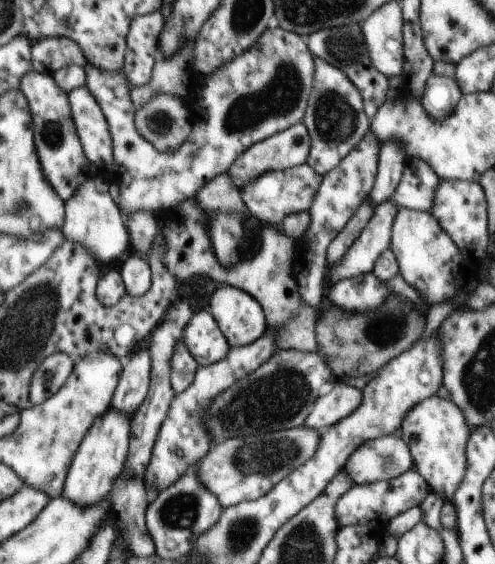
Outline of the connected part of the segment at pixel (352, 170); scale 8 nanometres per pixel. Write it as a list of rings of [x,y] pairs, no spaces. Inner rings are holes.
[[[369,131],[332,171],[323,175],[318,193],[308,209],[310,225],[308,231],[295,241],[296,257],[293,260],[294,279],[298,283],[298,295],[303,303],[318,309],[324,297],[324,283],[326,283],[327,249],[334,238],[344,229],[348,220],[358,207],[364,203],[374,185],[378,171],[381,142],[376,135]]]

